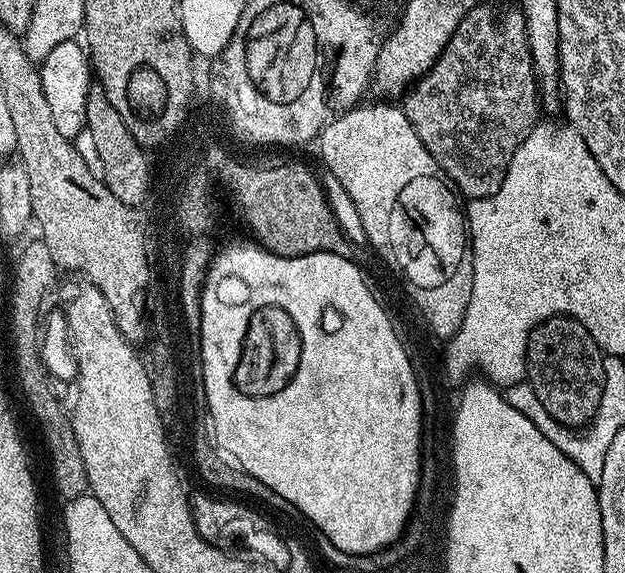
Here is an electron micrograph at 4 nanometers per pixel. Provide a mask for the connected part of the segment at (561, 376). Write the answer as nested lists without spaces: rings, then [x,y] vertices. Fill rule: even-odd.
[[[553,316],[534,326],[533,333],[529,335],[525,355],[527,382],[551,418],[570,430],[578,430],[598,415],[603,404],[605,364],[601,359],[601,348],[581,323],[571,316]]]

